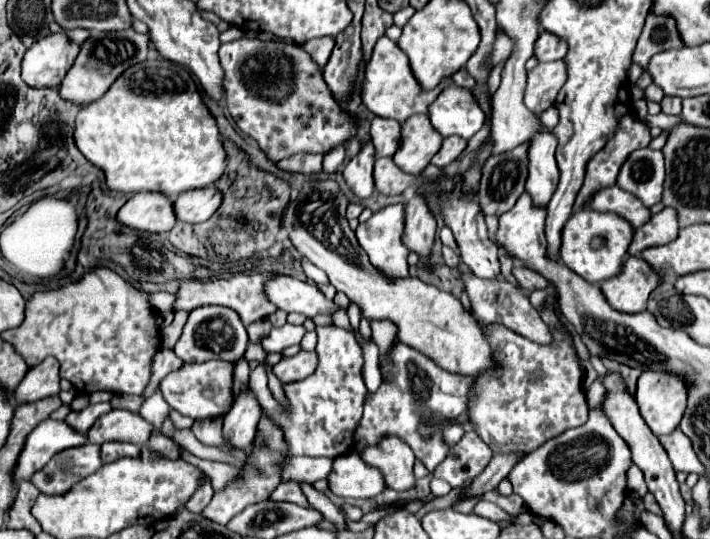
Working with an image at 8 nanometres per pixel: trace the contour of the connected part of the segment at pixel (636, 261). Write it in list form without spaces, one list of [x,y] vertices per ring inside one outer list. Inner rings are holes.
[[[629,256],[621,276],[605,280],[601,290],[613,308],[635,314],[647,310],[647,298],[661,282],[663,276],[649,268],[641,256]]]

